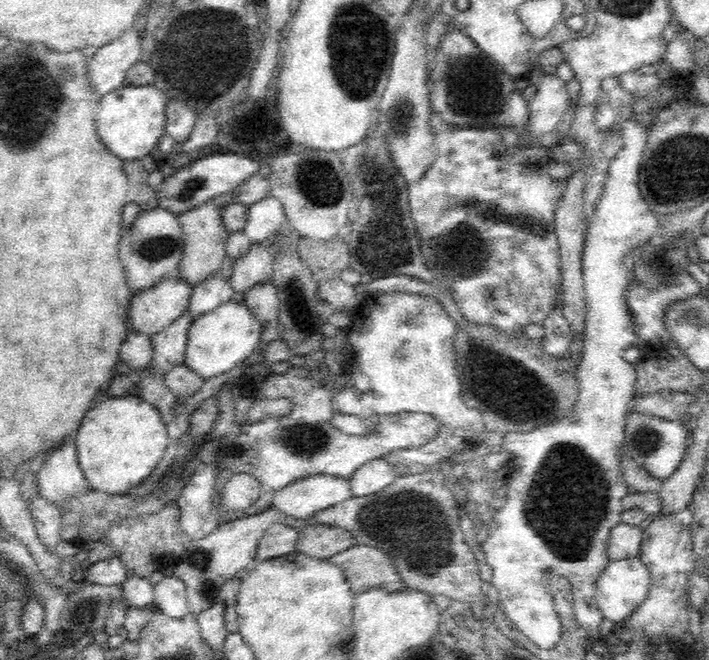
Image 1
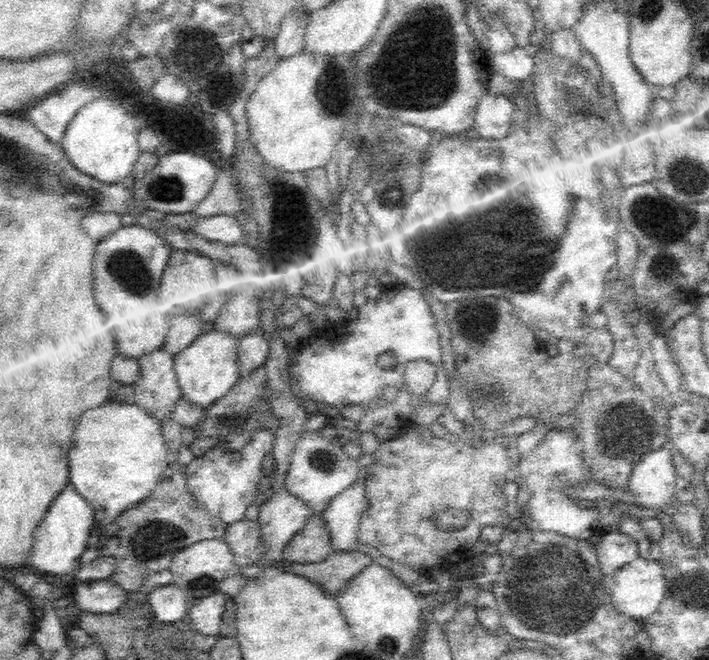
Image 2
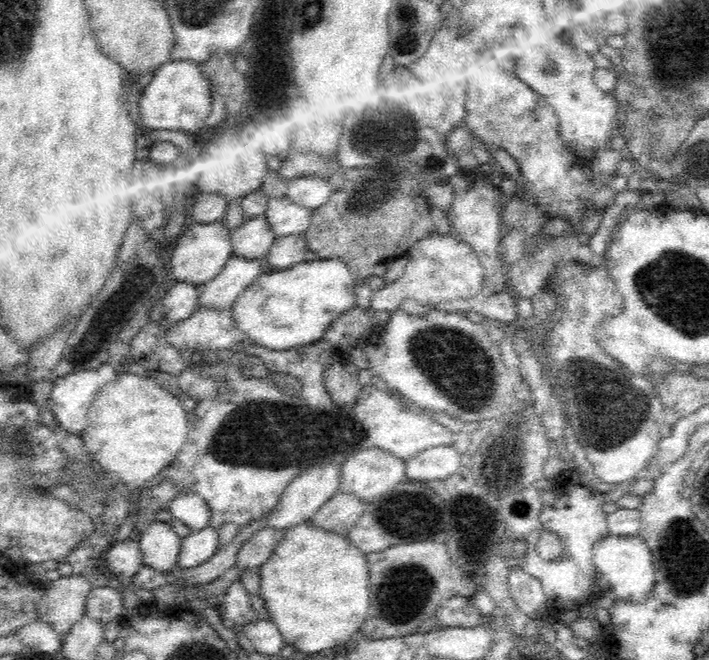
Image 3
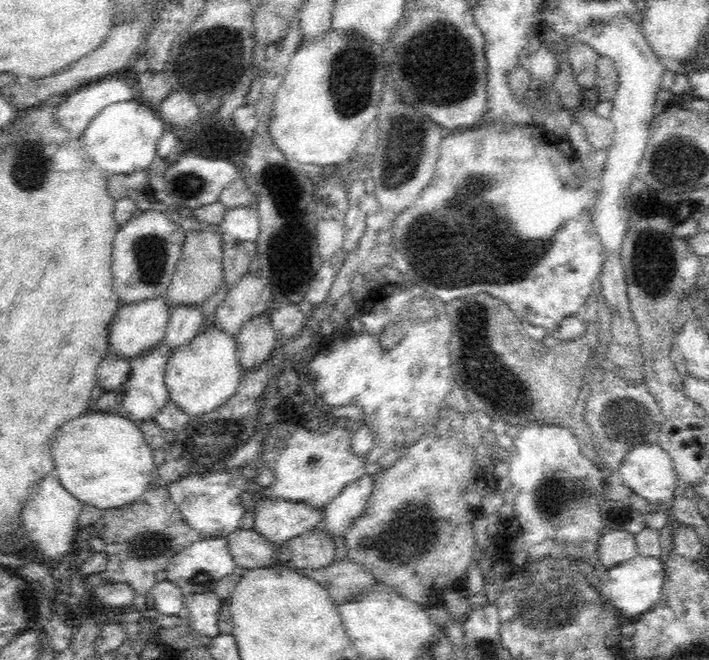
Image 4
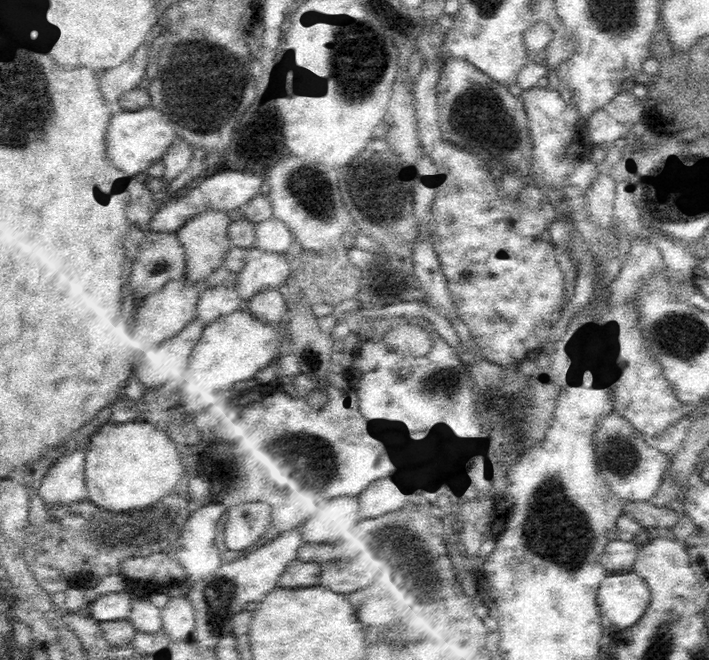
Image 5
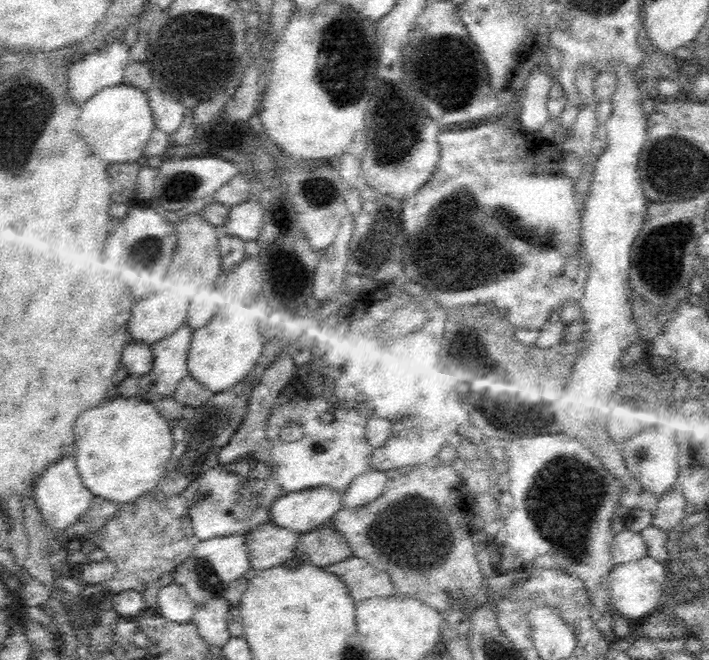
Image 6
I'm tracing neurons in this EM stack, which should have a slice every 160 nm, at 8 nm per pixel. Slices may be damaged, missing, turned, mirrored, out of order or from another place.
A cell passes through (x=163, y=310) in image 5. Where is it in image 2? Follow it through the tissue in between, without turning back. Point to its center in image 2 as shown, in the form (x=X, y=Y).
(x=138, y=333)

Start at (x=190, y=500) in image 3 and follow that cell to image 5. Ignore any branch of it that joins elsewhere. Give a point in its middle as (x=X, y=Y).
(x=196, y=548)

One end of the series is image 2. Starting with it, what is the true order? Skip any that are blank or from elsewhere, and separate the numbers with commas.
2, 4, 6, 1, 5, 3

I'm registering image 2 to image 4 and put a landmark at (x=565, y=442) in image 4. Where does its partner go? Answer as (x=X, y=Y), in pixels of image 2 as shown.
(x=568, y=445)

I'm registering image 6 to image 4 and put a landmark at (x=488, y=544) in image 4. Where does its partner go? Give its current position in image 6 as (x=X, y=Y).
(x=490, y=542)

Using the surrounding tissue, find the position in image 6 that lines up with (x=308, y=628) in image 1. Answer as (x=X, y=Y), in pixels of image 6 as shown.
(x=317, y=634)

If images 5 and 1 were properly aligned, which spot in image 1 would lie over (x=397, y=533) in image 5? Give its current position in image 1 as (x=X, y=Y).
(x=402, y=505)

